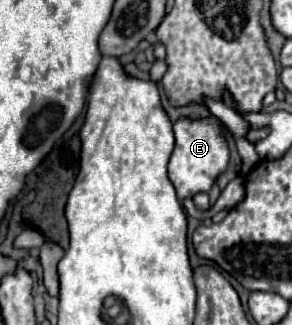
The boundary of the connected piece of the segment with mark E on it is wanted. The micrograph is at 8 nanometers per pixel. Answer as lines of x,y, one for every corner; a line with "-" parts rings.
181,118
173,124
173,132
175,132
175,148
169,160
169,178
177,190
177,198
185,200
199,192
209,192
217,176
229,164
229,148
225,138
221,136
217,118
209,118
209,120

